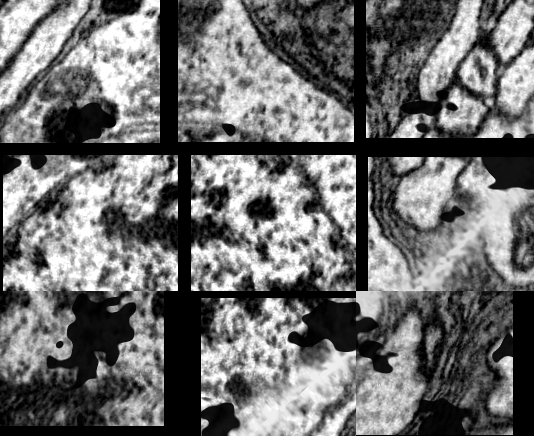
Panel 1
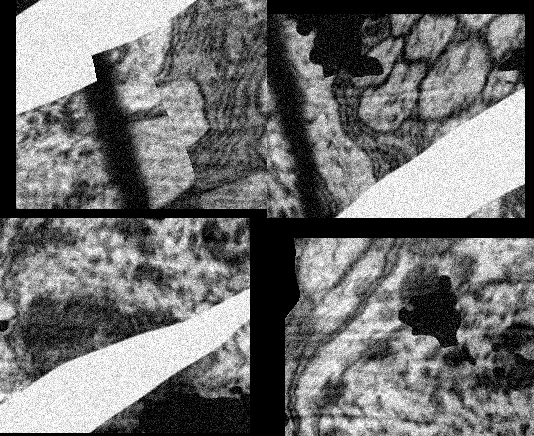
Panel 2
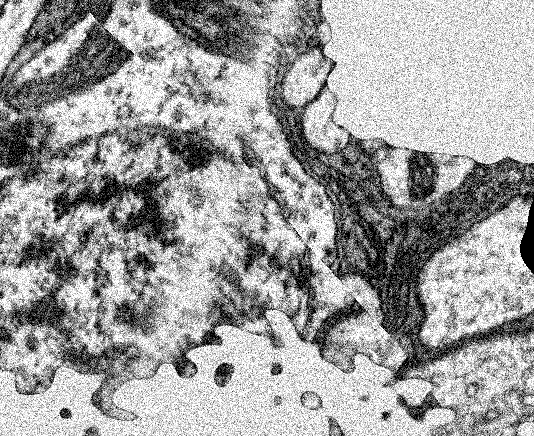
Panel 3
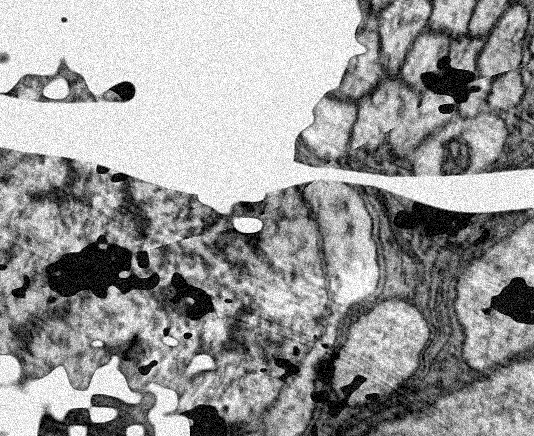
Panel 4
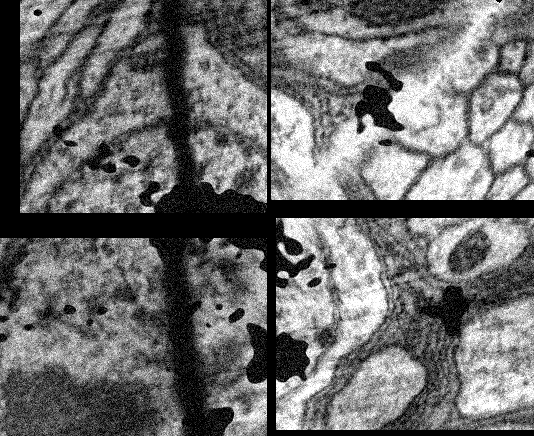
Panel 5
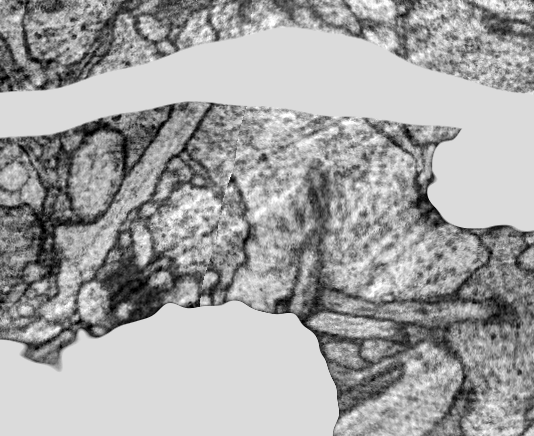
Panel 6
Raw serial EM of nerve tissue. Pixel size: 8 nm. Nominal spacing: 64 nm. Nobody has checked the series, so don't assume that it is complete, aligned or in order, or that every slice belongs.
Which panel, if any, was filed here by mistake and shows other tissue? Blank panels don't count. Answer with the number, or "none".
6

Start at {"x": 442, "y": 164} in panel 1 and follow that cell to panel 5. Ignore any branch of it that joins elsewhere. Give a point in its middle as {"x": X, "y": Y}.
{"x": 393, "y": 172}

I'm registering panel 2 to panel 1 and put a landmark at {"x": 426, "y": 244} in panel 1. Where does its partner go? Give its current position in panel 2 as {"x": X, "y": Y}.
{"x": 389, "y": 137}

